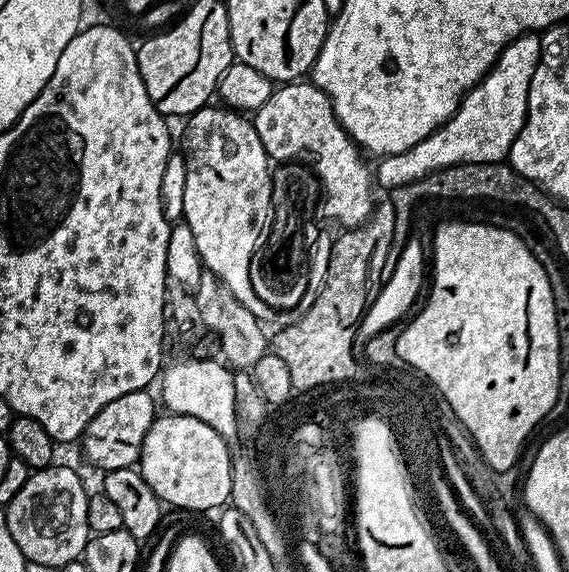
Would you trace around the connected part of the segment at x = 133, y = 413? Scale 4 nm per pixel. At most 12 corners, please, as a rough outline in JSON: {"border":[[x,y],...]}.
{"border":[[143,390],[108,402],[80,447],[103,473],[141,461],[156,419]]}

